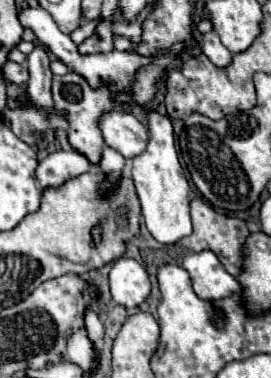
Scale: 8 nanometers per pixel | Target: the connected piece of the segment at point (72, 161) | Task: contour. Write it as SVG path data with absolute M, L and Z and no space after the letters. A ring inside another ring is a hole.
M53 151L43 161L39 161L35 179L39 181L41 189L61 187L65 181L79 177L89 169L91 165L83 155L75 151Z

